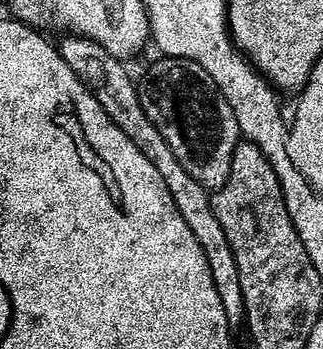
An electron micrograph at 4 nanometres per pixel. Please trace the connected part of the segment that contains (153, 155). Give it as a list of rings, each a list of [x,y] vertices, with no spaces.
[[[65,34],[62,37],[62,40],[59,40],[59,47],[67,66],[71,66],[73,73],[87,85],[89,93],[97,99],[99,106],[103,106],[107,118],[111,118],[111,122],[115,122],[115,126],[119,126],[119,130],[123,130],[123,134],[127,134],[127,138],[131,138],[131,142],[135,142],[135,146],[139,146],[139,150],[143,150],[147,162],[151,162],[151,166],[155,166],[155,170],[159,170],[163,182],[167,182],[167,190],[171,190],[171,198],[175,202],[179,214],[183,214],[183,222],[187,222],[191,234],[195,234],[195,242],[199,242],[199,246],[203,246],[203,258],[207,258],[207,266],[211,266],[211,282],[215,282],[215,291],[219,294],[219,302],[223,302],[223,314],[227,314],[230,329],[237,330],[237,327],[242,327],[245,324],[245,307],[243,306],[243,285],[239,283],[239,266],[235,266],[235,254],[231,254],[231,242],[227,242],[227,234],[223,234],[223,226],[219,226],[219,218],[215,218],[210,189],[195,182],[195,178],[191,178],[191,174],[187,174],[187,170],[183,170],[183,162],[179,162],[179,158],[175,158],[171,146],[167,146],[167,138],[163,138],[163,134],[159,134],[159,130],[151,122],[151,118],[147,118],[141,105],[139,84],[133,81],[132,74],[125,69],[126,61],[120,56],[111,54],[103,46],[99,46],[99,42],[88,40],[85,36]]]

